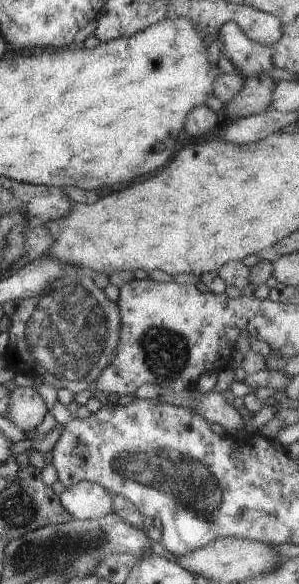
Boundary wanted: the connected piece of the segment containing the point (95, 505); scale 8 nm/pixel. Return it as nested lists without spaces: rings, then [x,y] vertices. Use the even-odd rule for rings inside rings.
[[[89,480],[66,487],[58,496],[61,505],[78,520],[101,519],[114,511],[112,493]]]

